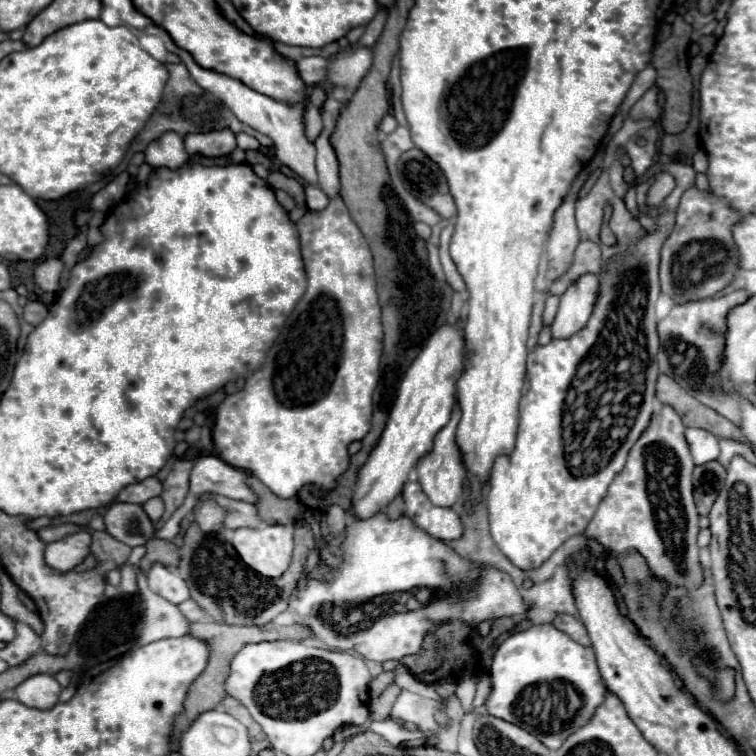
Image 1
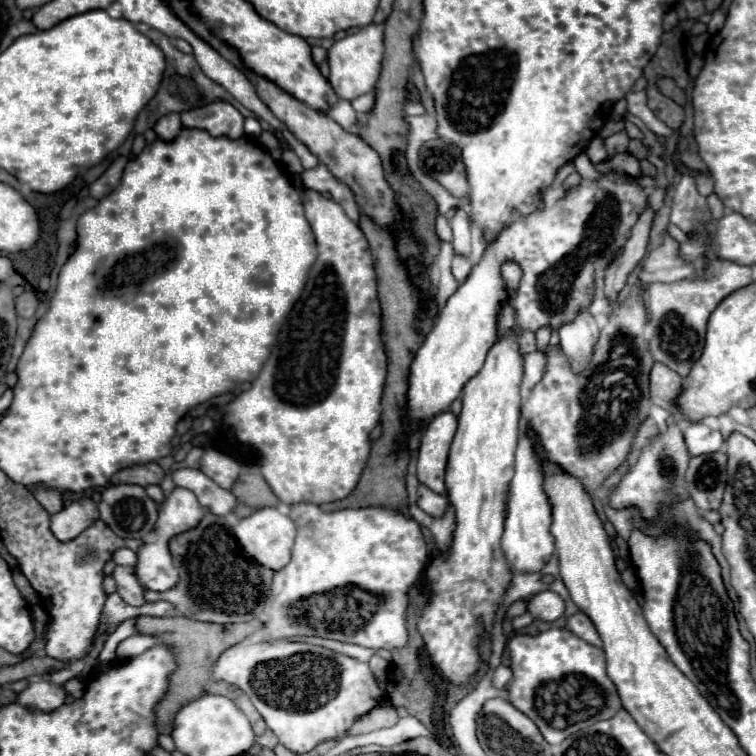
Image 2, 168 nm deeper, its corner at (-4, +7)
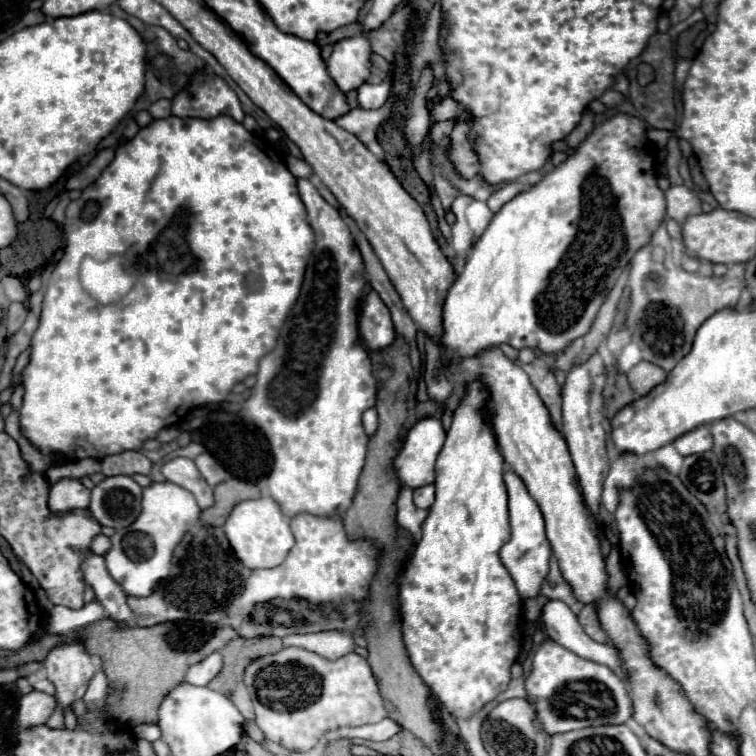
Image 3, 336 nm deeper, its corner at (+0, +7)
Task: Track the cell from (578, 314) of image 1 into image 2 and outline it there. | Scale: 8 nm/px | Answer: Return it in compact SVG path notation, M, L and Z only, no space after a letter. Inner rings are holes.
M585 310L581 312L571 324L559 328L561 336L561 350L569 358L571 370L575 374L583 372L593 358L595 344L599 340L599 328L593 316Z

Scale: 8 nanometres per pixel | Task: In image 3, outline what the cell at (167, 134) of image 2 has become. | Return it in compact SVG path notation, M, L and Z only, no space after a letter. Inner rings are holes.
M157 100L157 102L153 102L151 108L149 108L149 114L155 120L163 120L163 118L171 116L171 102L169 100Z

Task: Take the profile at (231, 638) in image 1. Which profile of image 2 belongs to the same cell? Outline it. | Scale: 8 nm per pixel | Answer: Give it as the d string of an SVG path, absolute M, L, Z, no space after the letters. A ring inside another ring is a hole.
M139 616L135 628L137 628L139 634L157 636L175 654L177 668L169 676L169 690L165 692L165 696L159 700L159 704L155 708L159 732L161 734L165 734L165 732L169 734L171 728L173 728L173 718L175 718L177 710L181 706L185 706L187 702L195 700L199 694L203 694L203 684L211 678L211 664L215 664L219 654L225 652L227 648L235 646L243 638L251 636L259 628L263 628L263 624L259 620L251 620L251 622L239 622L239 624L221 626L221 624L207 624L207 622L187 620L185 616L163 616L163 618Z

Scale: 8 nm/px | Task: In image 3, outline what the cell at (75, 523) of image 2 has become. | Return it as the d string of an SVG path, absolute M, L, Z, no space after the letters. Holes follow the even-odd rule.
M59 480L51 486L49 508L53 514L63 514L75 508L87 508L89 498L91 492L79 480Z

